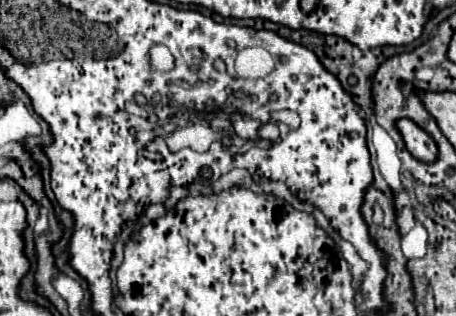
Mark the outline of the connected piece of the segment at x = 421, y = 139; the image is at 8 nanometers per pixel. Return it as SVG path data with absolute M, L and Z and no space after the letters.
M400 119L400 121L396 123L396 127L398 127L398 131L402 133L408 151L410 151L418 161L434 163L434 161L438 159L438 145L436 145L436 141L434 141L424 129L420 129L414 121L410 121L410 119Z

